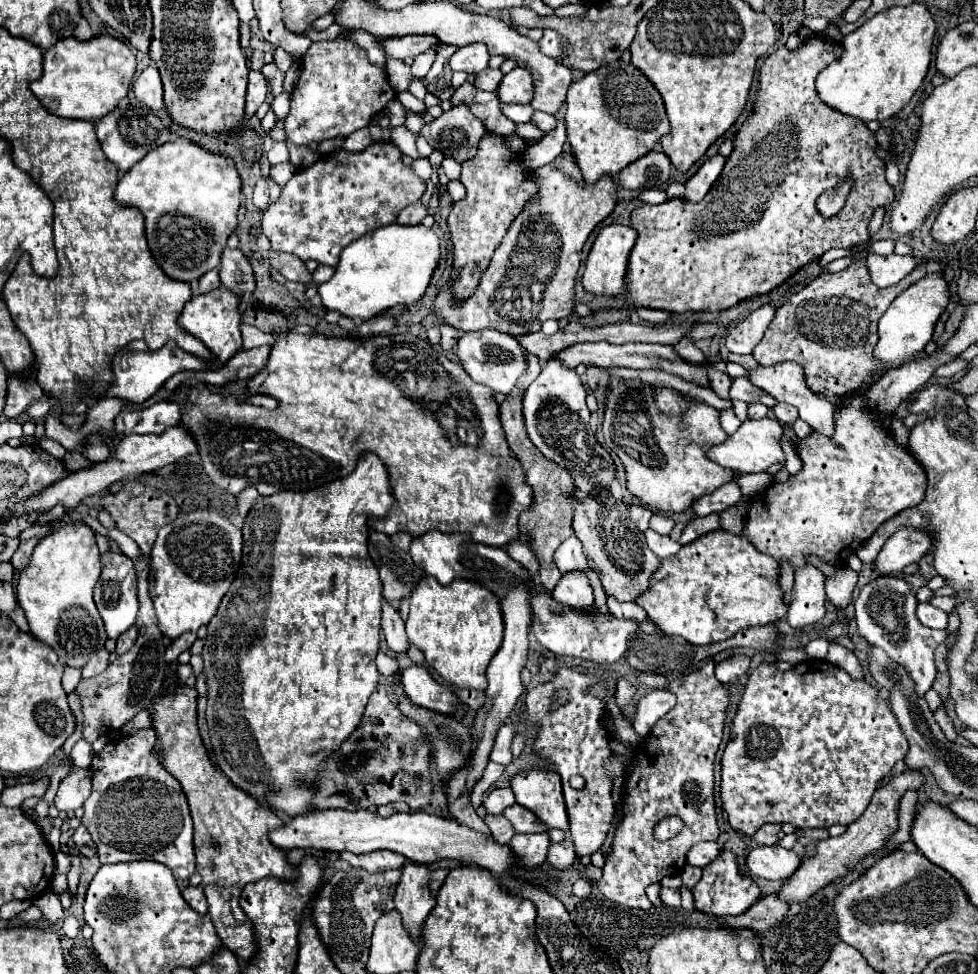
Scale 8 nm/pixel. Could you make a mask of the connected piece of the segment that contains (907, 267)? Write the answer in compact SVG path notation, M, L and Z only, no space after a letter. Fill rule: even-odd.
M867 253L867 267L871 273L871 281L877 287L891 287L899 283L905 275L909 275L915 269L917 261L911 255L877 255L877 253Z

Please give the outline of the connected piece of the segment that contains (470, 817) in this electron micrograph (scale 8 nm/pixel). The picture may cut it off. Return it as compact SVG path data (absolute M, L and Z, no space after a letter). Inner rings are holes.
M461 795L459 799L449 799L449 811L451 811L451 815L453 815L461 825L467 825L467 827L471 827L471 829L475 829L475 831L479 831L479 833L489 835L489 829L487 829L487 825L483 823L483 819L475 813L469 795Z

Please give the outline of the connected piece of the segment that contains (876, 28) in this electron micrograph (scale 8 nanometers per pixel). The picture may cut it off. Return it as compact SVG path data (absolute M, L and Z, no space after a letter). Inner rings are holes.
M921 3L891 7L843 37L843 53L817 79L817 95L825 105L861 121L885 121L899 113L923 83L935 35L935 21Z

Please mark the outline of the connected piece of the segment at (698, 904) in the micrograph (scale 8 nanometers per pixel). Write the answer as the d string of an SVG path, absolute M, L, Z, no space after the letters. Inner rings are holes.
M723 849L717 855L717 859L711 861L707 867L703 867L703 877L691 891L693 891L693 899L695 899L695 909L701 913L713 913L717 917L743 915L749 907L753 907L761 899L761 889L757 887L757 883L751 877L743 877L739 873L737 857L727 849ZM711 889L715 889L713 897L711 897Z

